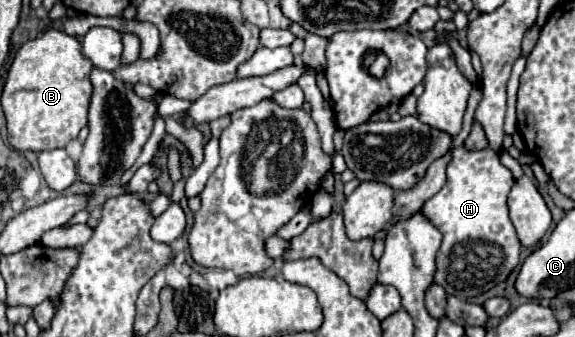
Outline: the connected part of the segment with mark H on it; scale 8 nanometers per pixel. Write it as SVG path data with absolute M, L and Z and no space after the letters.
M456 146L452 150L452 158L446 168L444 188L428 202L424 202L420 210L444 236L436 256L434 282L440 284L446 290L446 294L458 296L460 300L480 296L492 290L494 286L498 286L500 282L504 282L518 266L520 240L516 238L516 230L508 218L508 204L506 204L512 184L514 184L512 172L500 164L498 152L494 152L492 148L476 152L476 150L468 150L466 146Z

